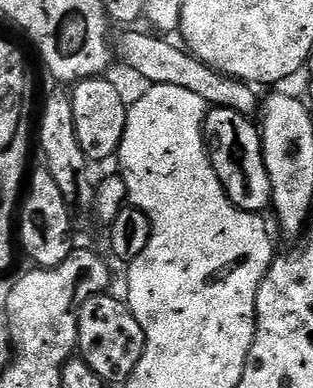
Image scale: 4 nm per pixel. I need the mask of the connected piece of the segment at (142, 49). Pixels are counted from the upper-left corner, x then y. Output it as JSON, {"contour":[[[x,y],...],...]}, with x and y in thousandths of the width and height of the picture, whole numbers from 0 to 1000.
{"contour":[[[399,77],[387,95],[367,103],[367,144],[390,155],[438,196],[454,196],[466,219],[486,222],[575,222],[585,232],[613,232],[649,253],[658,273],[722,278],[725,284],[764,284],[764,294],[805,302],[824,286],[827,258],[808,250],[812,229],[780,206],[748,206],[690,186],[674,170],[661,170],[607,139],[575,111],[550,113],[550,101],[486,80],[425,82],[438,77]]]}

